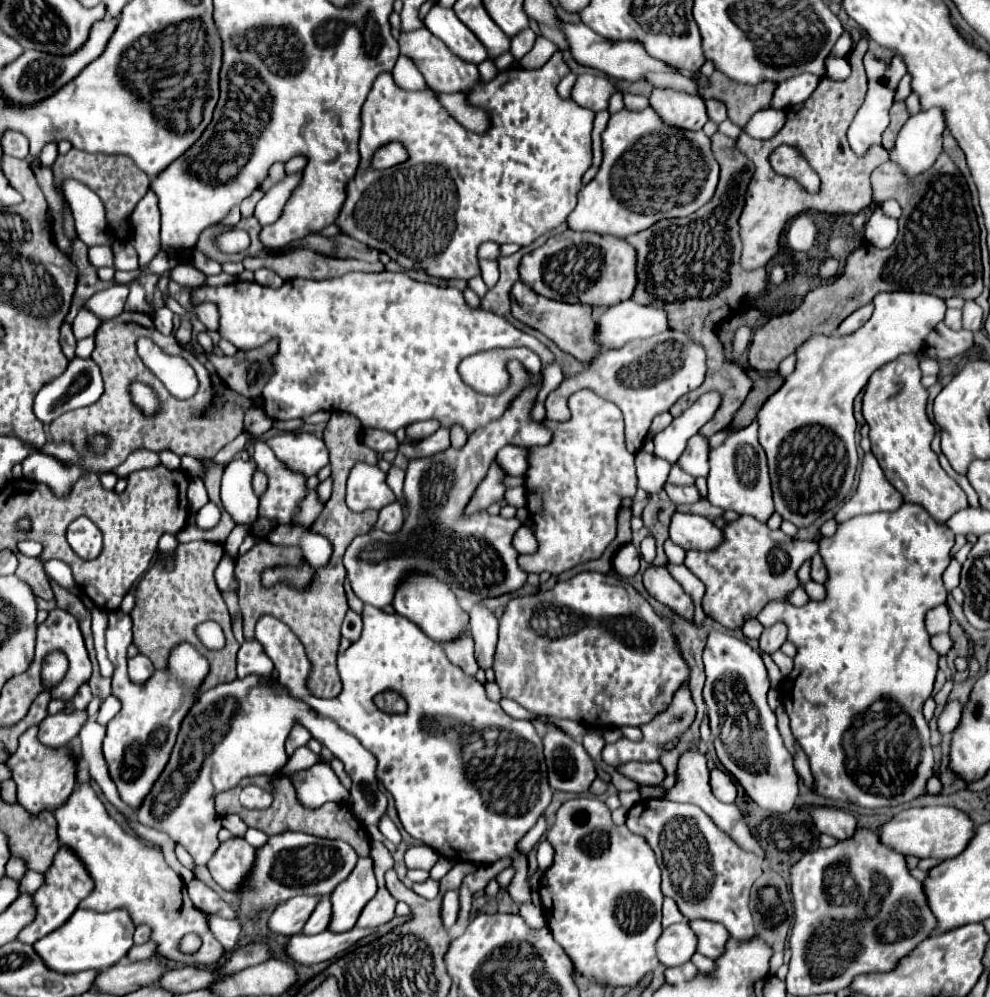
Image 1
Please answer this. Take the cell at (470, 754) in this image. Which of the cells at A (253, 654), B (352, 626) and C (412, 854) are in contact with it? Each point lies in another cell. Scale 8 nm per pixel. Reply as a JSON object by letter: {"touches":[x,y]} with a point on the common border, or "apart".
{"A":{"touches":[266,654]},"B":{"touches":[361,629]},"C":{"touches":[430,847]}}

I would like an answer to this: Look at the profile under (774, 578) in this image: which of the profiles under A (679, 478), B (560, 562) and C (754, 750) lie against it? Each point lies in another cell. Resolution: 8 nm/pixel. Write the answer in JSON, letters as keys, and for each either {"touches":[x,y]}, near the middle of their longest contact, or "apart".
{"A":"apart","B":"apart","C":{"touches":[728,630]}}

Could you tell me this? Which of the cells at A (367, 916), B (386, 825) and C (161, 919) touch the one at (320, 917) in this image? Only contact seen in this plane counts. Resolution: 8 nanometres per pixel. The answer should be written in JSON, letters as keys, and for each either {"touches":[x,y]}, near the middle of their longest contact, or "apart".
{"A":"apart","B":"apart","C":"apart"}

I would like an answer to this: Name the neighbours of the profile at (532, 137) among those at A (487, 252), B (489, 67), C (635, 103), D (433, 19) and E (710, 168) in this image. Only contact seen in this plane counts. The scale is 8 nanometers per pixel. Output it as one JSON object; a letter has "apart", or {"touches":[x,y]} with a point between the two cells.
{"A":{"touches":[488,241]},"B":{"touches":[488,80]},"C":"apart","D":{"touches":[449,48]},"E":{"touches":[575,205]}}

